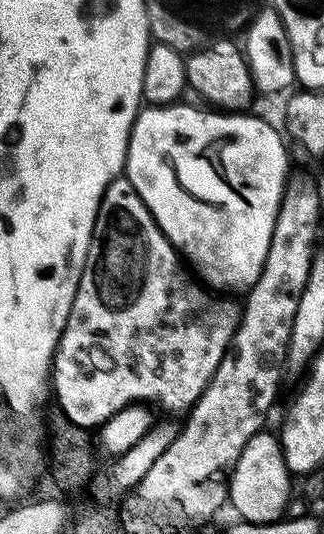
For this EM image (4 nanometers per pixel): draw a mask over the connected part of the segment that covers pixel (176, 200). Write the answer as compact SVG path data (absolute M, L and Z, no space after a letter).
M175 102L161 106L146 106L139 111L134 120L134 128L130 131L130 145L126 151L125 179L130 181L135 194L142 200L152 218L165 234L171 244L183 257L190 259L192 267L196 268L214 288L227 288L230 292L245 294L250 291L264 270L264 258L268 254L268 246L274 229L274 219L282 201L282 190L286 187L288 171L286 172L286 144L282 141L283 133L273 128L266 120L258 116L246 116L242 110L209 110L193 108L190 104Z

